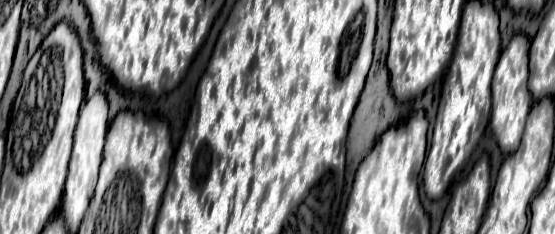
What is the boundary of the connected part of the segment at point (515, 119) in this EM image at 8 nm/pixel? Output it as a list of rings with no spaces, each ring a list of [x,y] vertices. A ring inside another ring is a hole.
[[[517,34],[509,46],[501,52],[499,64],[495,68],[493,76],[493,110],[491,110],[491,130],[495,134],[495,140],[503,152],[503,156],[513,154],[517,146],[521,144],[521,134],[525,130],[525,118],[531,110],[533,98],[527,90],[527,78],[529,78],[529,40],[523,34]]]

